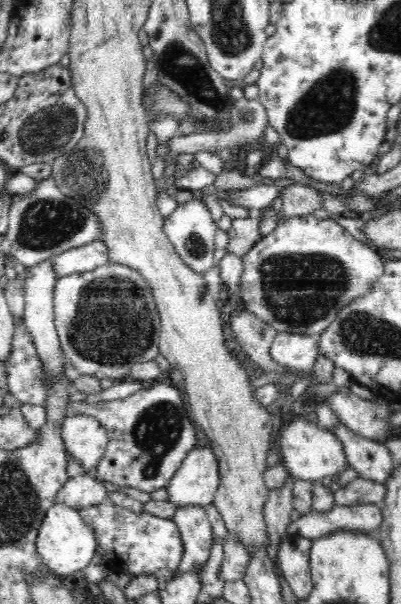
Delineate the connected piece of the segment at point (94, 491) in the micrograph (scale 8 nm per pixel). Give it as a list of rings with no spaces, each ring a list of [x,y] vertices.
[[[85,472],[83,475],[67,479],[57,491],[55,500],[79,511],[89,505],[101,504],[108,498],[107,493],[101,480],[91,478]]]

